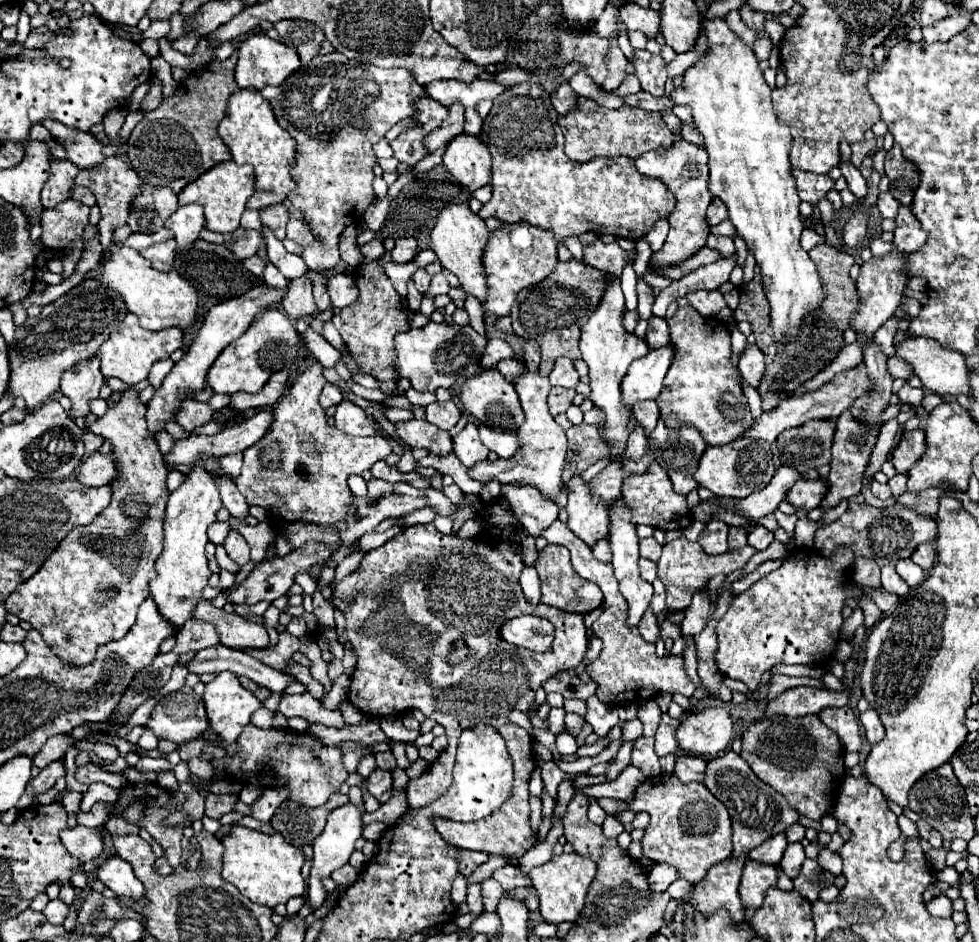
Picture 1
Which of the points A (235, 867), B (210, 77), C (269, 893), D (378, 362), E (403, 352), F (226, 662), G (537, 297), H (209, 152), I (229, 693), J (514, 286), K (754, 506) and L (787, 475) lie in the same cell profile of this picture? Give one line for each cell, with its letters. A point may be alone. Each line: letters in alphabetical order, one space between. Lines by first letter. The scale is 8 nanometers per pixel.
A C
B H
D
E
F
G
I
J
K L

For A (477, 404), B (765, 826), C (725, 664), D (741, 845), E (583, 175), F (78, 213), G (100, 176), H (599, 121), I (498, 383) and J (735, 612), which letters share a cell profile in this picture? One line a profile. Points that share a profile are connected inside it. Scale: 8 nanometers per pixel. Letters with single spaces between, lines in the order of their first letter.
A I
B D
C J
E
F
G
H

